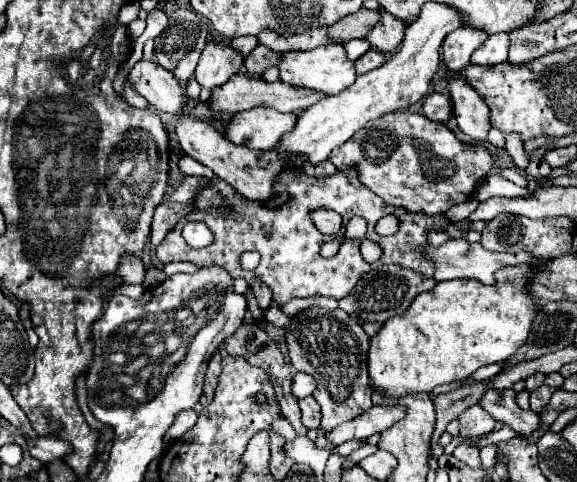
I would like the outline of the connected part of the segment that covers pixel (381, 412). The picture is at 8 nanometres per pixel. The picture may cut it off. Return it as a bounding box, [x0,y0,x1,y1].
[324,405,404,445]

